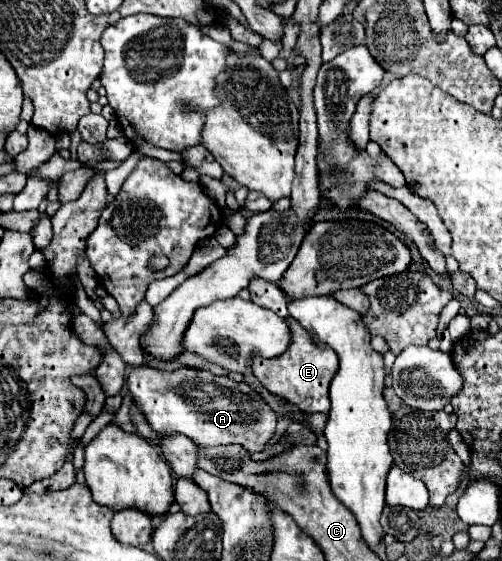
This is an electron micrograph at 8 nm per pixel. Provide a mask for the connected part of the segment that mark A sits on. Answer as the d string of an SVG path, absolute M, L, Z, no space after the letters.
M139 366L133 368L127 386L131 380L131 394L135 398L135 404L141 408L145 418L149 420L151 428L163 434L183 434L191 438L197 446L221 446L221 444L239 444L247 452L261 452L265 444L271 440L275 434L275 424L277 424L277 414L249 388L245 382L233 382L223 376L213 376L207 370L193 370L193 368L179 368L175 372L165 372L149 366Z

